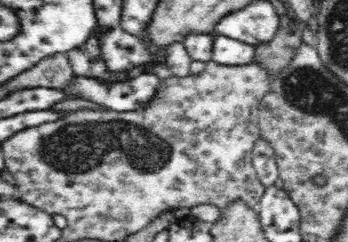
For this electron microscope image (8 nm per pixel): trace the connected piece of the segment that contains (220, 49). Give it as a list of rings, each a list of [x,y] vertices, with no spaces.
[[[214,33],[211,59],[222,66],[240,66],[254,61],[255,48],[225,35]]]

